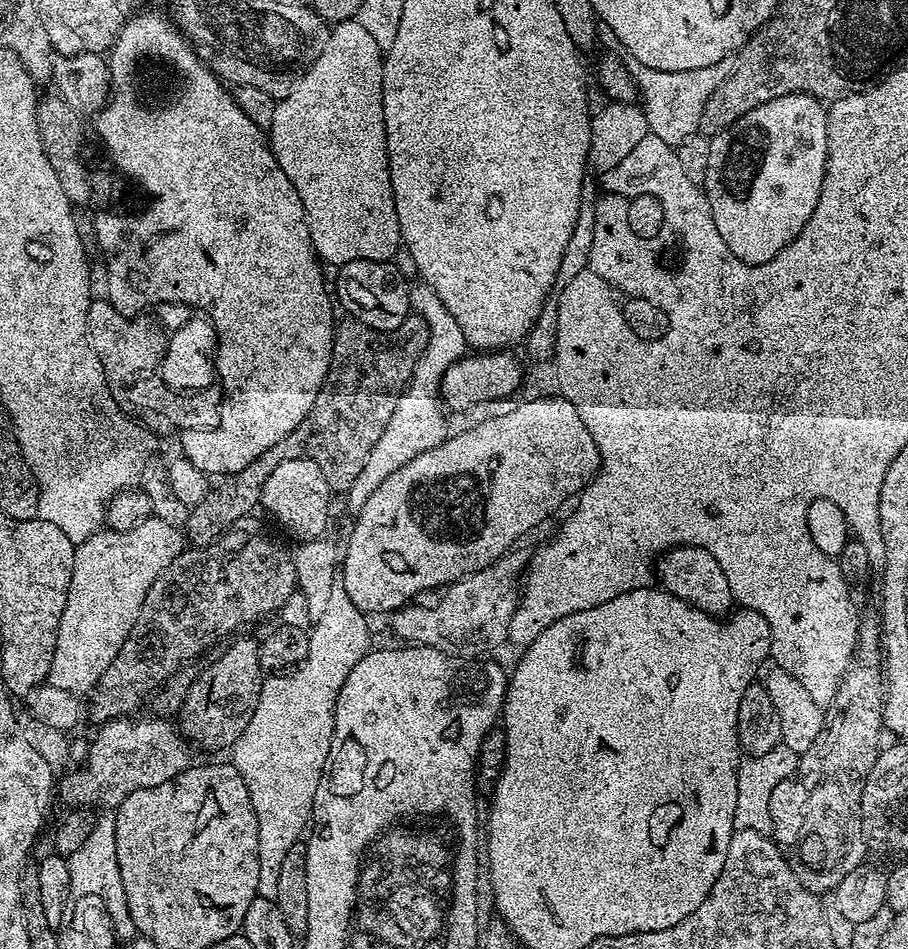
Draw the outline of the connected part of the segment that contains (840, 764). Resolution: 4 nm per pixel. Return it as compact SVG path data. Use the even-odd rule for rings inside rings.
M864 612L860 622L860 633L856 639L856 649L852 662L844 671L842 682L834 694L832 703L824 712L824 728L814 739L813 745L799 757L798 776L804 779L804 809L792 816L792 821L782 819L776 822L771 837L780 845L788 857L790 870L806 886L806 890L823 894L833 891L850 870L865 863L864 851L870 848L862 830L860 807L862 790L874 762L880 757L882 743L880 732L884 728L884 694L886 676L882 671L882 620L879 615Z

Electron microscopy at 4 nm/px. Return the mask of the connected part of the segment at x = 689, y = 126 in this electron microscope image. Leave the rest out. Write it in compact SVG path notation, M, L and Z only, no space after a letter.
M628 56L624 65L636 86L651 135L661 138L662 142L675 148L686 138L697 135L701 112L710 95L714 94L714 90L732 72L733 63L733 57L727 56L722 62L697 70L660 71L638 62L633 56Z

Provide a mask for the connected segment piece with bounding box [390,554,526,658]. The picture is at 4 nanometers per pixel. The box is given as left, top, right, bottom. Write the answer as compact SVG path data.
M512 554L505 555L503 558L491 564L489 568L478 570L474 574L470 574L464 580L455 580L443 589L441 598L437 604L432 604L429 608L423 608L420 602L413 602L405 607L396 609L391 613L392 632L397 636L397 641L407 642L412 646L421 648L433 648L444 653L449 658L457 658L456 656L480 656L476 658L484 658L487 652L492 652L500 643L508 640L508 631L510 630L510 618L514 618L514 610L520 607L520 595L522 584L522 573L526 568L526 560L520 556Z

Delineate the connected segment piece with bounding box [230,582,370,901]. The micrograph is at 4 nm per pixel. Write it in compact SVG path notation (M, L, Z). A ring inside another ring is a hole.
M335 583L322 618L308 632L310 650L306 658L295 670L269 675L261 683L254 718L230 749L230 763L242 774L258 818L256 894L267 900L278 898L282 862L290 846L301 843L312 819L314 794L326 776L336 699L350 670L370 651L368 620L350 602L343 583Z

